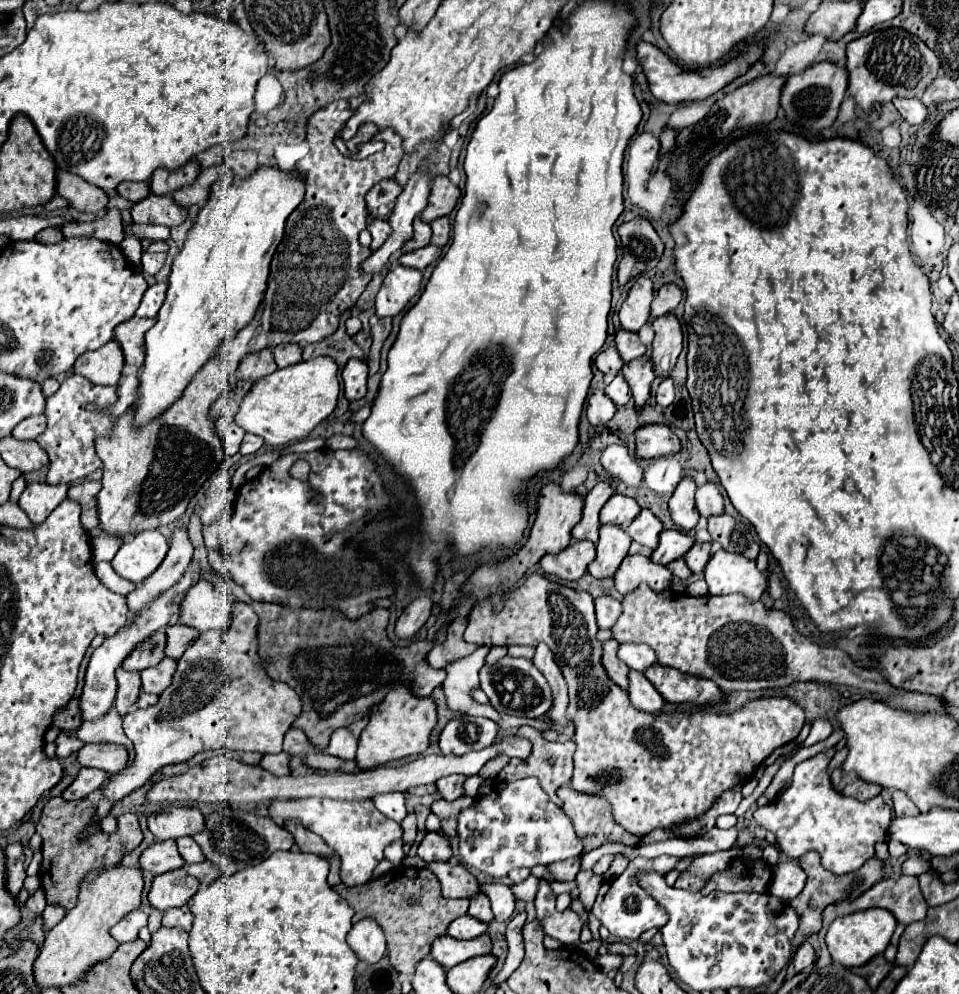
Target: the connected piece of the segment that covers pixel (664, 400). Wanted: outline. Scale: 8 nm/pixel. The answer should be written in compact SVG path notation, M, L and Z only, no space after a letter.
M666 378L662 384L660 384L660 388L658 388L658 392L656 392L656 402L664 408L664 406L670 406L672 402L674 402L674 380L672 378Z

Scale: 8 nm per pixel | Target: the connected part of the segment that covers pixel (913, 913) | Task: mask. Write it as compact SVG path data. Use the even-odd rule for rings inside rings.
M900 876L898 880L888 878L888 880L876 882L876 886L872 886L872 890L866 890L860 898L856 898L852 902L836 902L836 906L828 906L828 910L824 910L824 926L818 932L818 940L820 940L820 946L822 946L822 952L820 952L820 958L818 958L818 966L826 966L826 964L830 966L832 964L830 952L828 952L826 942L824 942L824 934L826 934L828 926L830 926L830 922L834 922L840 916L852 914L856 910L866 910L866 908L886 908L886 910L890 910L896 916L896 920L900 924L912 924L912 922L918 922L918 920L926 918L928 902L924 900L924 896L920 892L920 886L918 886L918 880L914 876Z

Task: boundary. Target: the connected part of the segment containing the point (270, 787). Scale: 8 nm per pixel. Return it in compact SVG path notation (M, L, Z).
M510 736L500 744L494 744L490 748L484 748L480 752L470 752L464 756L420 756L410 764L390 768L380 766L376 770L360 772L360 774L312 774L312 776L274 776L268 770L260 766L252 766L246 762L238 762L230 756L216 756L208 758L196 766L192 766L186 774L162 778L146 792L148 804L194 804L194 802L226 802L226 804L248 804L248 802L264 802L264 800L292 800L292 798L332 798L332 800L368 800L376 794L388 794L388 792L406 792L408 788L420 786L420 784L432 784L442 776L448 774L464 774L472 776L478 774L480 768L496 758L500 752L504 752L510 758L528 758L530 754L530 742L526 738Z

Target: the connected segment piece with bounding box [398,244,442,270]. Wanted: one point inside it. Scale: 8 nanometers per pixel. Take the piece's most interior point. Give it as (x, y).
(419, 259)

